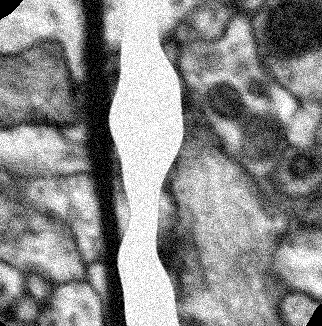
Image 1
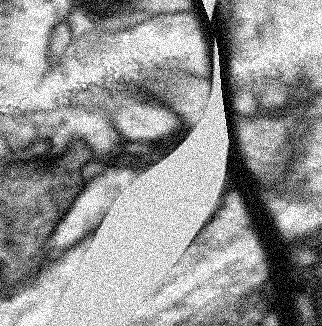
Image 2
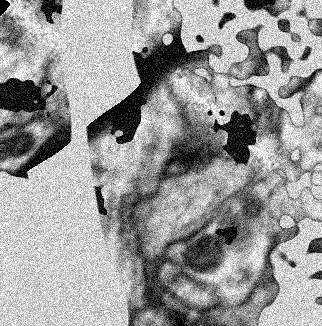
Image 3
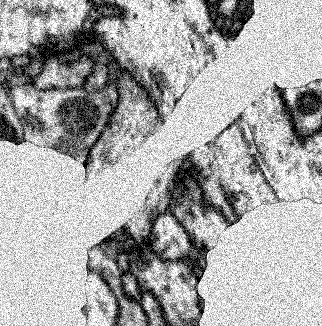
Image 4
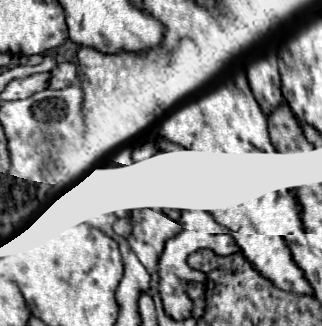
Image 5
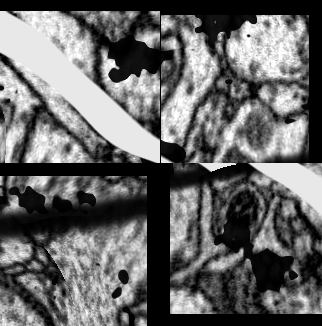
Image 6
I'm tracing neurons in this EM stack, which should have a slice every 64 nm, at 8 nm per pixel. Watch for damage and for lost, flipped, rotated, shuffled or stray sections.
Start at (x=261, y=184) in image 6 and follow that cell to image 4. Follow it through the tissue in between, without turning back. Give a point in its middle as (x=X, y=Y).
(x=58, y=75)

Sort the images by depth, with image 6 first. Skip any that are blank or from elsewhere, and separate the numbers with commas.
6, 1, 5, 2, 3, 4

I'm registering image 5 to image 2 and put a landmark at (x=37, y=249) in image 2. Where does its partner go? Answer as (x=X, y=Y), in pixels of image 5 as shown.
(x=283, y=295)

